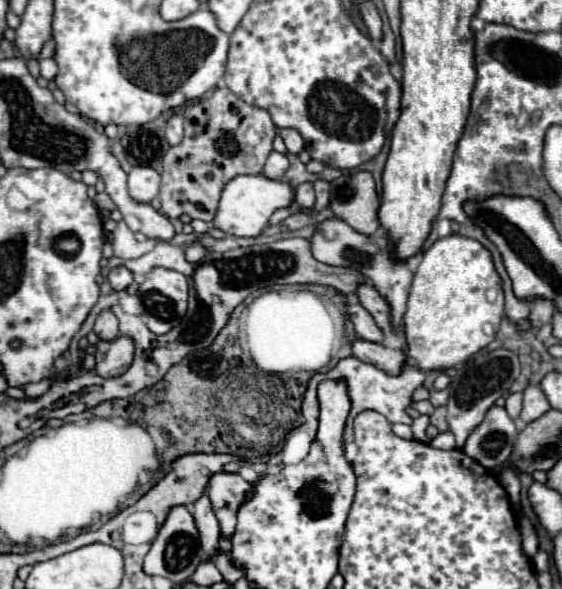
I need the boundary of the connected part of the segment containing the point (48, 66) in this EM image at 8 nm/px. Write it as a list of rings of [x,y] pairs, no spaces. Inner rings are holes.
[[[39,59],[39,69],[41,69],[41,77],[45,77],[49,81],[57,75],[55,59]]]

